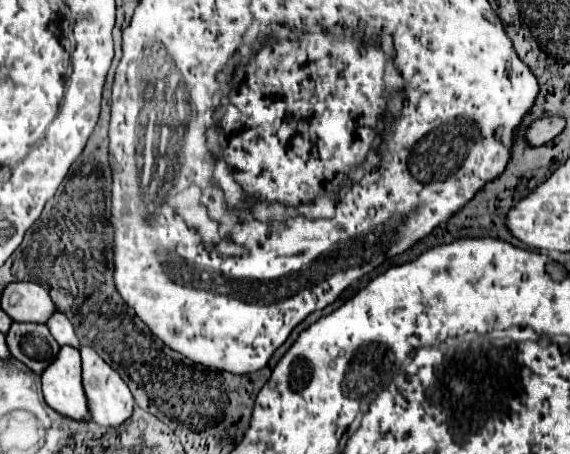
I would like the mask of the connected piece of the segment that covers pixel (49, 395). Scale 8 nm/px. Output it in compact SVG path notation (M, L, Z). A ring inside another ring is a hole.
M62 346L58 358L42 372L42 392L46 404L62 416L74 420L90 418L80 372L80 352L72 346Z

